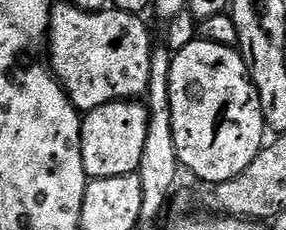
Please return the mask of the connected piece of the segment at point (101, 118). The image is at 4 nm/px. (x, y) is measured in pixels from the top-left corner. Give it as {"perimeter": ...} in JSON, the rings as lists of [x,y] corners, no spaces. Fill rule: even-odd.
{"perimeter":[[[116,99],[114,103],[106,103],[86,112],[81,129],[81,153],[88,180],[136,174],[141,165],[148,129],[147,108],[134,99]]]}

